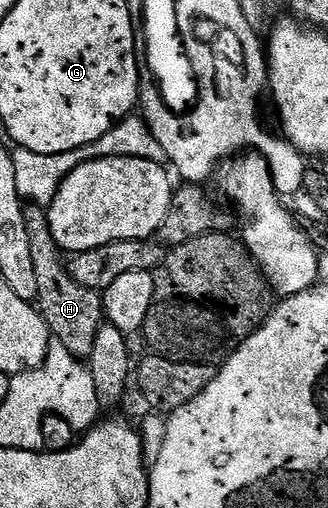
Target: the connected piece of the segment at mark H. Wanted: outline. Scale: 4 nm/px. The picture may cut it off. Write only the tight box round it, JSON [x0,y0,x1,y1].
[24,205,105,360]

